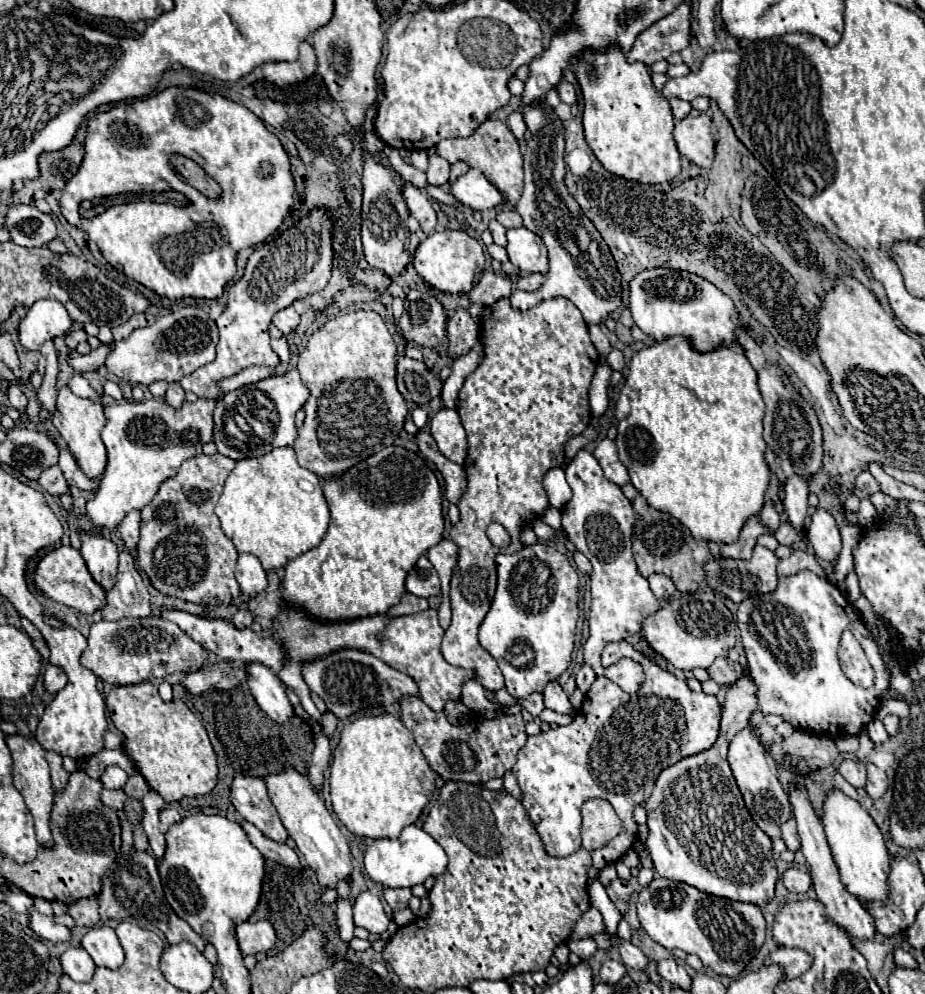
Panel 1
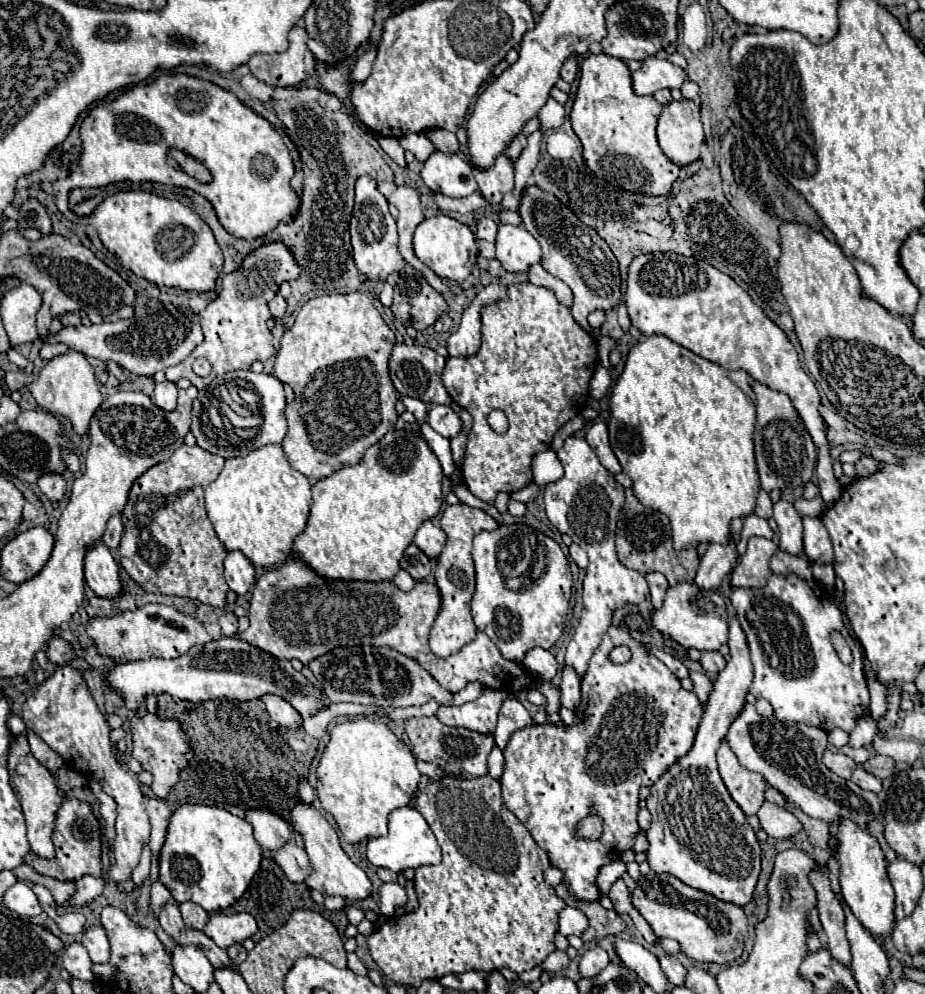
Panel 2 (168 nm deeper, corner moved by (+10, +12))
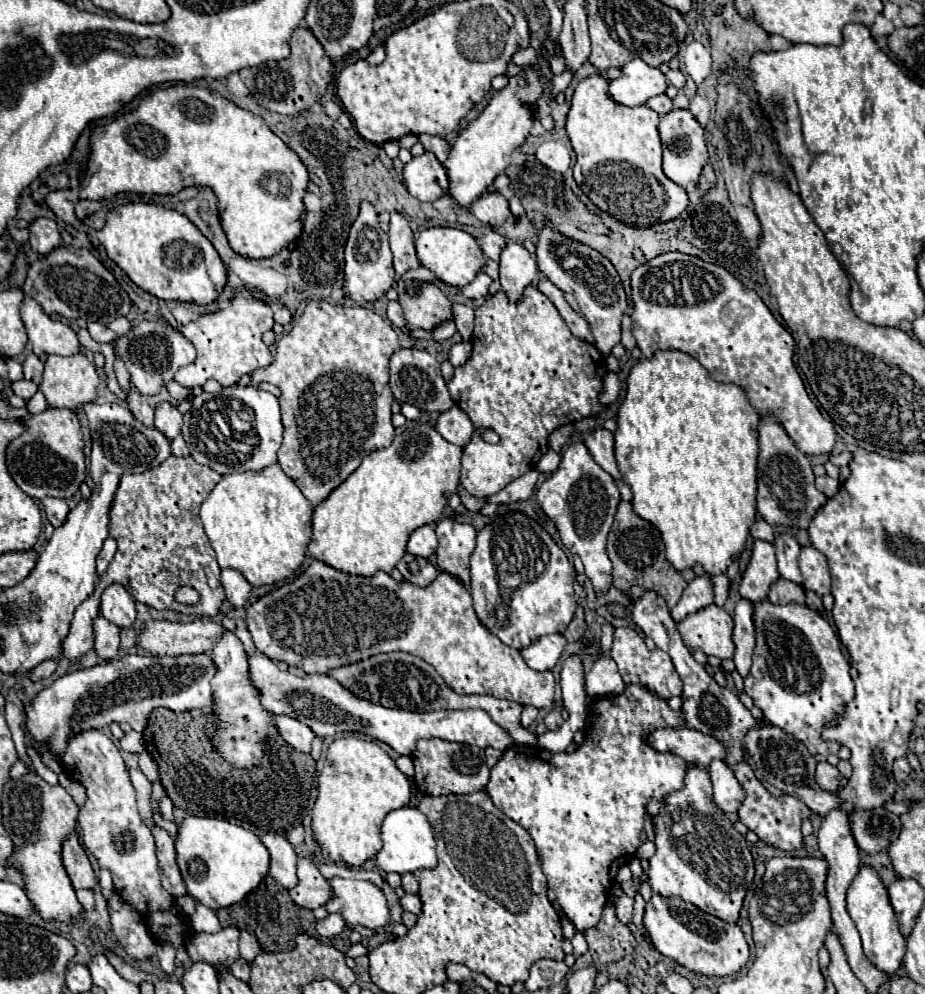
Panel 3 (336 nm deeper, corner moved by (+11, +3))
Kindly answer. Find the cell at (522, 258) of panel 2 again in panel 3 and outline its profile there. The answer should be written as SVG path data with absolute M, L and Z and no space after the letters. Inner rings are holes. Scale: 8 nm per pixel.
M507 243L501 251L499 281L511 301L519 301L527 285L537 279L537 263L521 243Z

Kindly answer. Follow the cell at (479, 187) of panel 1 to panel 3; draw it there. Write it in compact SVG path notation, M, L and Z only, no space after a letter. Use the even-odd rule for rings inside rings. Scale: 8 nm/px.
M433 153L413 157L403 169L403 181L419 201L437 201L449 195L447 169Z

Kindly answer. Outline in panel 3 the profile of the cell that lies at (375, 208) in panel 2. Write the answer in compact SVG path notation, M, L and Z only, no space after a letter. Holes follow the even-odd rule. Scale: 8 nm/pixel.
M363 201L345 243L345 295L353 301L375 301L391 289L393 281L395 269L389 249L389 235L379 227L375 207L369 201Z

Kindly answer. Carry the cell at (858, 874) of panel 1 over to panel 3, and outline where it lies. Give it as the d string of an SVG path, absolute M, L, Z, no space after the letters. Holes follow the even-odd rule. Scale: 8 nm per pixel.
M861 865L859 873L855 875L853 883L847 889L847 911L853 919L853 923L857 925L857 931L863 941L863 951L869 957L869 961L887 975L897 973L901 959L905 955L905 937L899 931L897 915L891 907L887 889L885 889L875 867Z

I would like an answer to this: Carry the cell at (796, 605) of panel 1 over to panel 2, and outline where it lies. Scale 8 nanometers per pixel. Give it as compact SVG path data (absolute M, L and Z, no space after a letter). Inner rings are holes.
M772 574L762 588L734 588L730 600L750 644L754 664L750 692L756 698L768 700L778 720L804 722L824 732L832 732L834 728L852 732L870 706L862 664L864 658L860 644L844 626L844 616L830 602L826 590L814 580L810 580L808 586L806 580L794 574ZM834 630L846 638L854 656L852 664L844 664L838 658L830 642Z

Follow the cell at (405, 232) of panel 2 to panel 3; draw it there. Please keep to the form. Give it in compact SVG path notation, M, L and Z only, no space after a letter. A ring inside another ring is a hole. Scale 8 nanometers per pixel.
M397 211L391 213L389 243L391 243L391 251L393 251L393 267L397 273L407 273L407 271L421 267L421 263L415 255L413 231L409 227L409 219Z

